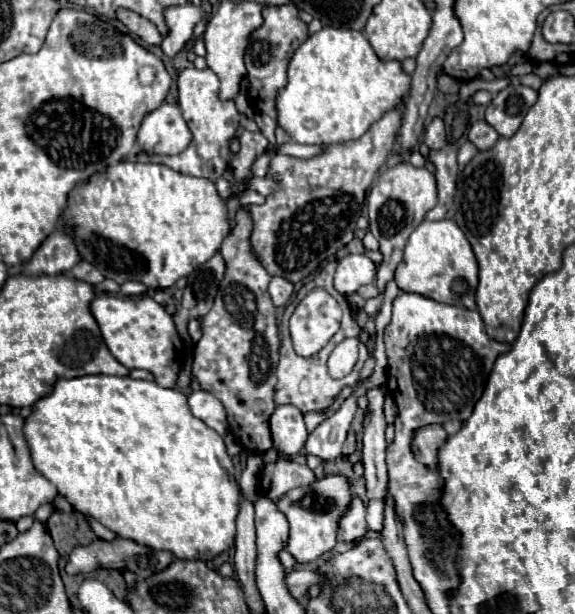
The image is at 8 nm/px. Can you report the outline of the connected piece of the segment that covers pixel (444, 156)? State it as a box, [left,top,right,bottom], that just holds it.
[425,143,459,221]

